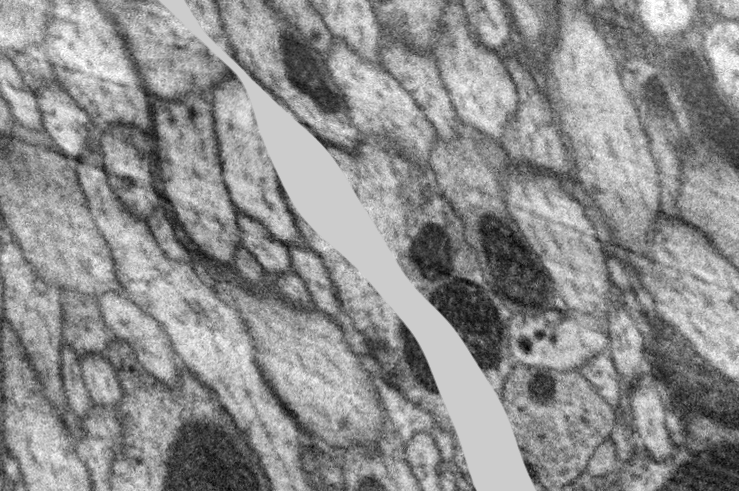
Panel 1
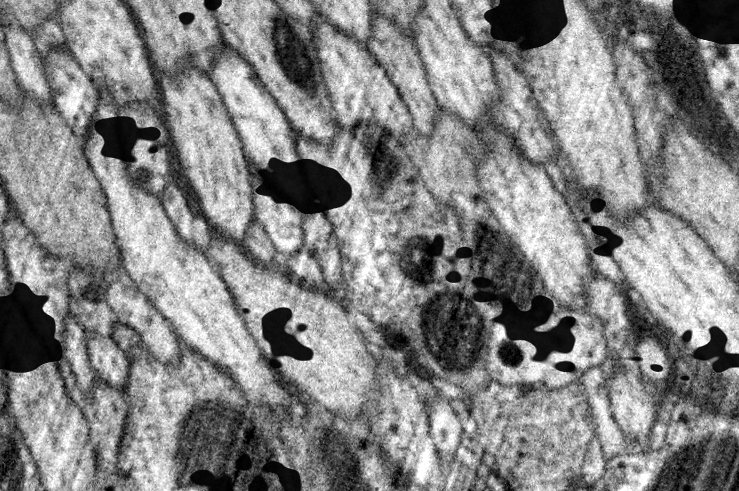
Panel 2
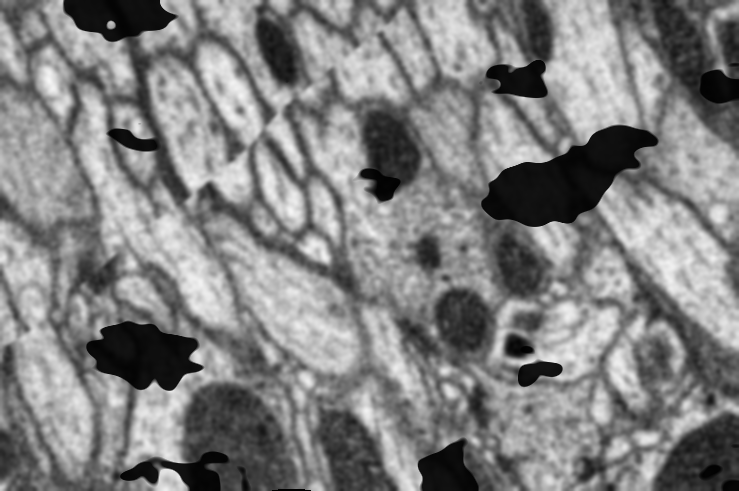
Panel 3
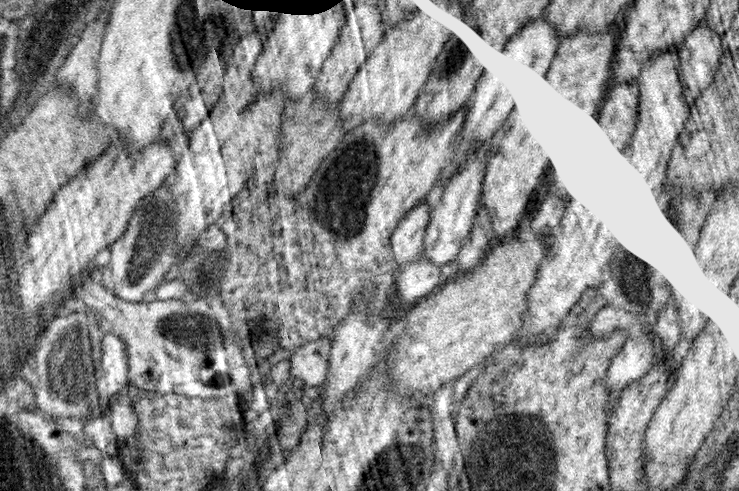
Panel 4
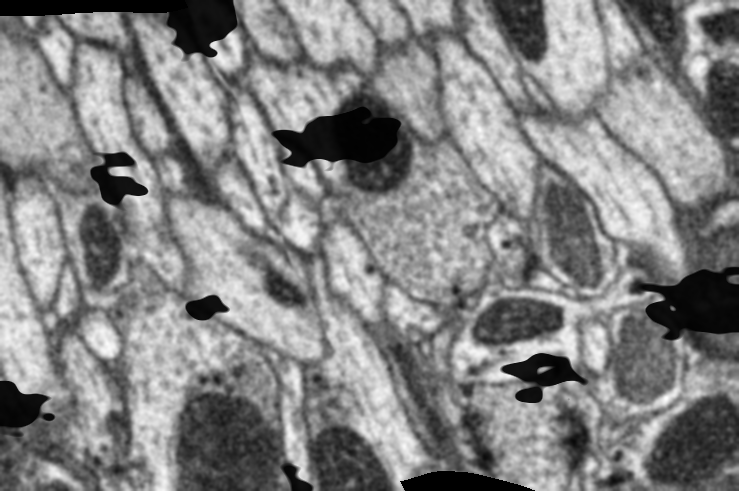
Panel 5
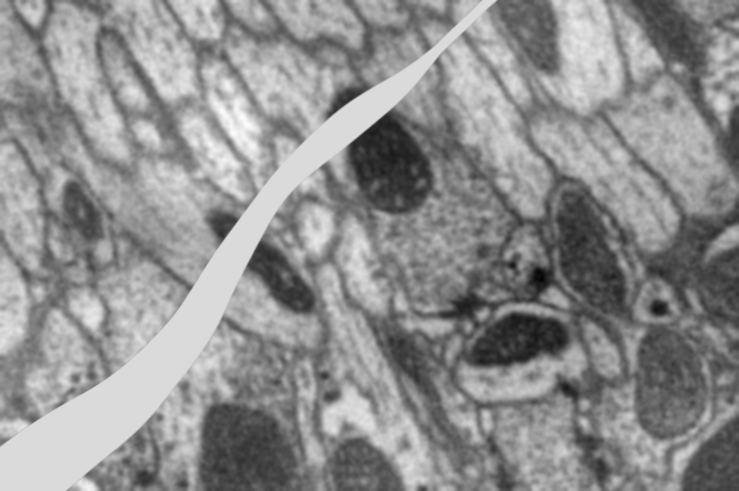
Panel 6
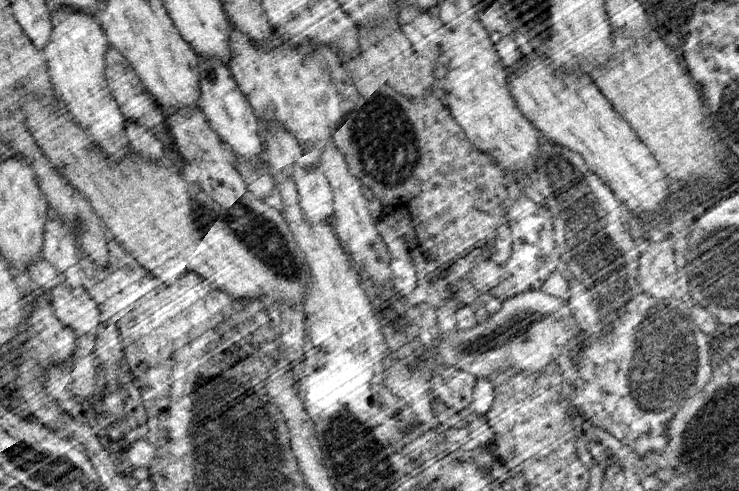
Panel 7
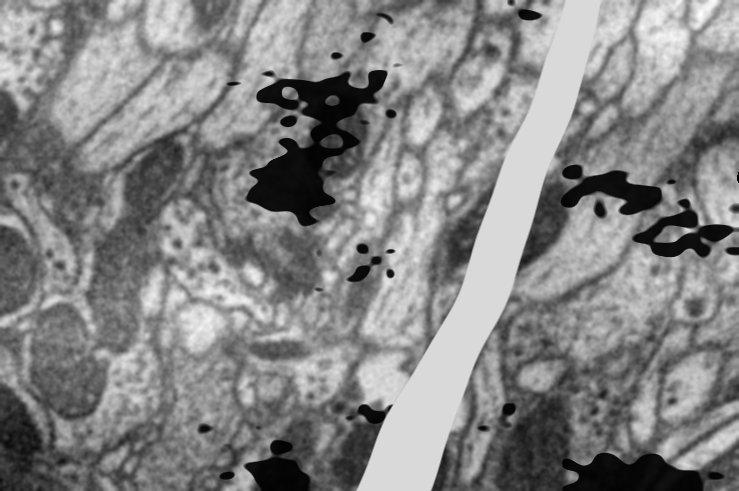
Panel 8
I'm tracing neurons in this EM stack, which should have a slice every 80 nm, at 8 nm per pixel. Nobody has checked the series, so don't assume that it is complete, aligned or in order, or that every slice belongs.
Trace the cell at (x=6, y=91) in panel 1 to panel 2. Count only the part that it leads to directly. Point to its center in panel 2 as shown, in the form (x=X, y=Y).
(x=22, y=51)

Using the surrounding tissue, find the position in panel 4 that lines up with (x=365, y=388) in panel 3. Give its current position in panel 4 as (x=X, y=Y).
(x=374, y=424)

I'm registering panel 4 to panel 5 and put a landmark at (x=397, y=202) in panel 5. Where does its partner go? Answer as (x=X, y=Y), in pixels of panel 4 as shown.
(x=321, y=245)

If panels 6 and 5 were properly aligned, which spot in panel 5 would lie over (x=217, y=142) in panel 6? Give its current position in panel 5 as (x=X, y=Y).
(x=233, y=163)

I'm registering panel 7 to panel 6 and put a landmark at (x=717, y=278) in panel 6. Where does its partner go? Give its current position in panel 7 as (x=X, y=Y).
(x=713, y=256)

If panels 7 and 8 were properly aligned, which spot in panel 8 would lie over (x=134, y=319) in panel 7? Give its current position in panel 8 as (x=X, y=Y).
(x=645, y=340)

